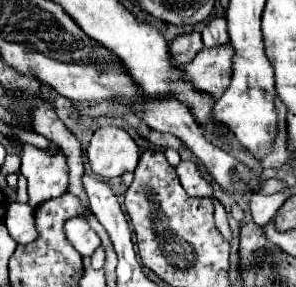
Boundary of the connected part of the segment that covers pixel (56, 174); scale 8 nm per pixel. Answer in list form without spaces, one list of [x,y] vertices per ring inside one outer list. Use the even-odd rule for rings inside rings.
[[[23,144],[21,174],[29,182],[29,204],[39,206],[51,198],[65,194],[67,164],[63,154],[51,156],[31,144]]]

